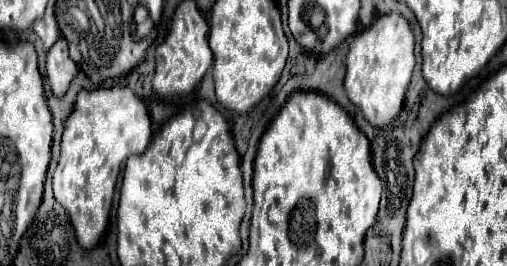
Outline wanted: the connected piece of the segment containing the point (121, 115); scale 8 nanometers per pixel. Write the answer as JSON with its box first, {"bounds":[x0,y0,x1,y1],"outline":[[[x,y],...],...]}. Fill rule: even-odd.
{"bounds":[53,86,151,248],"outline":[[[127,86],[79,90],[73,112],[65,122],[61,158],[53,174],[53,194],[69,212],[77,242],[83,248],[93,248],[103,236],[119,170],[129,156],[143,154],[149,140],[151,120],[147,108]]]}

